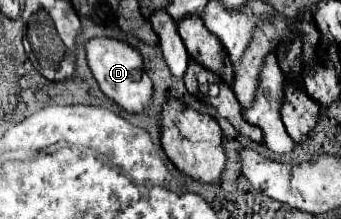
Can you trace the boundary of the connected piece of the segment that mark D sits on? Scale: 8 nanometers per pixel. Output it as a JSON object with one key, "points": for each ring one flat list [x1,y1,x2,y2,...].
{"points":[[93,38,87,42,87,64,105,96,129,114,143,114,153,104,153,84,143,68,143,60,135,48,113,38]]}

